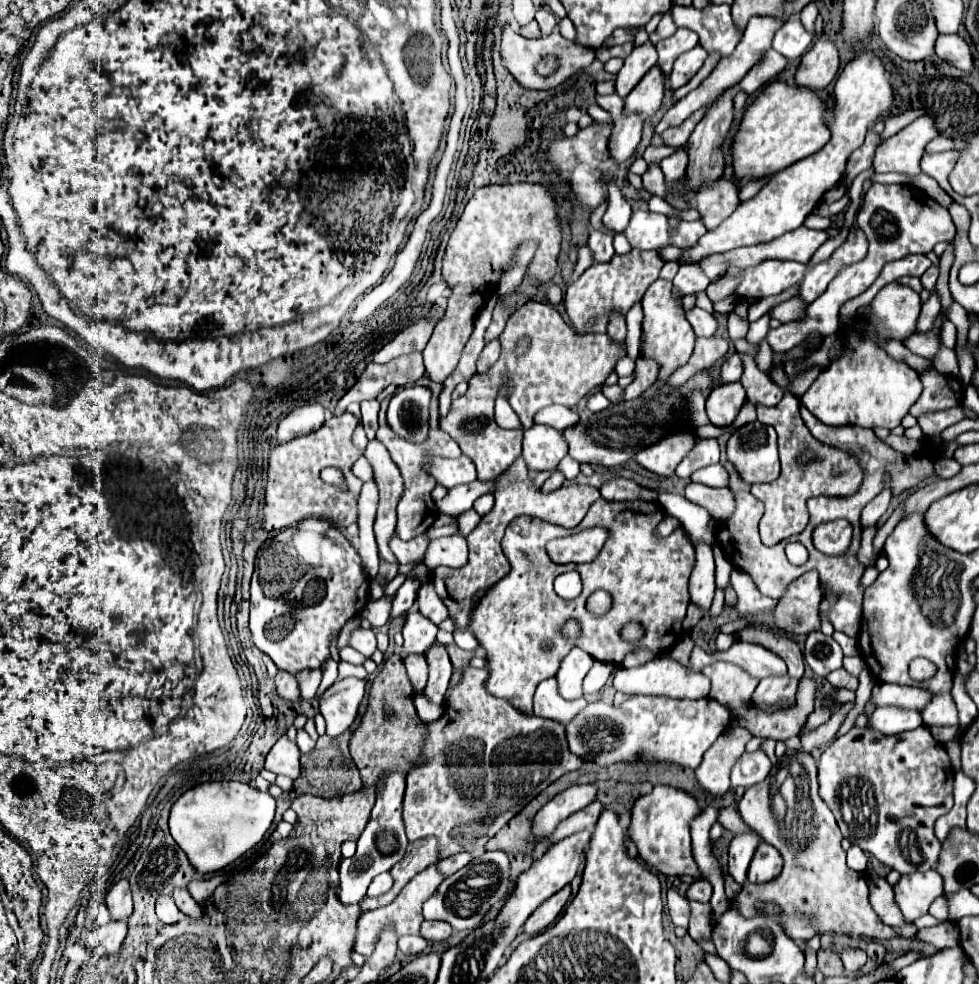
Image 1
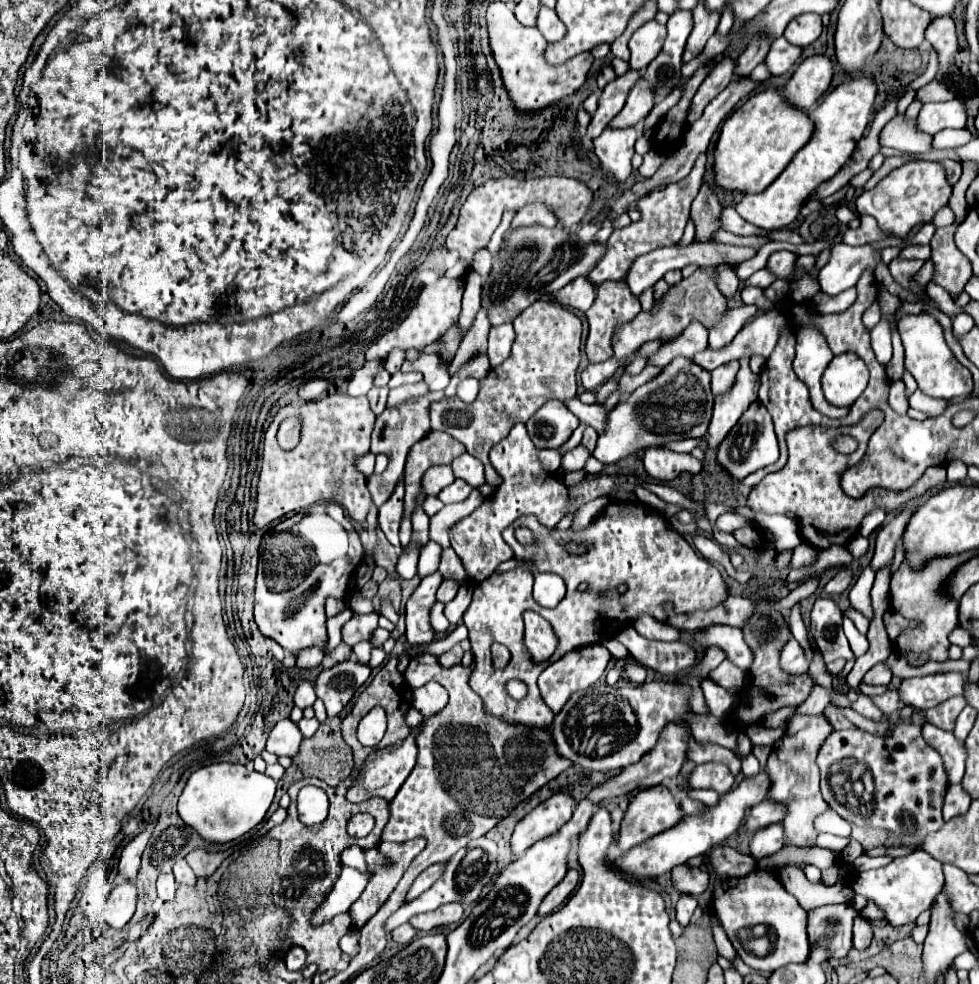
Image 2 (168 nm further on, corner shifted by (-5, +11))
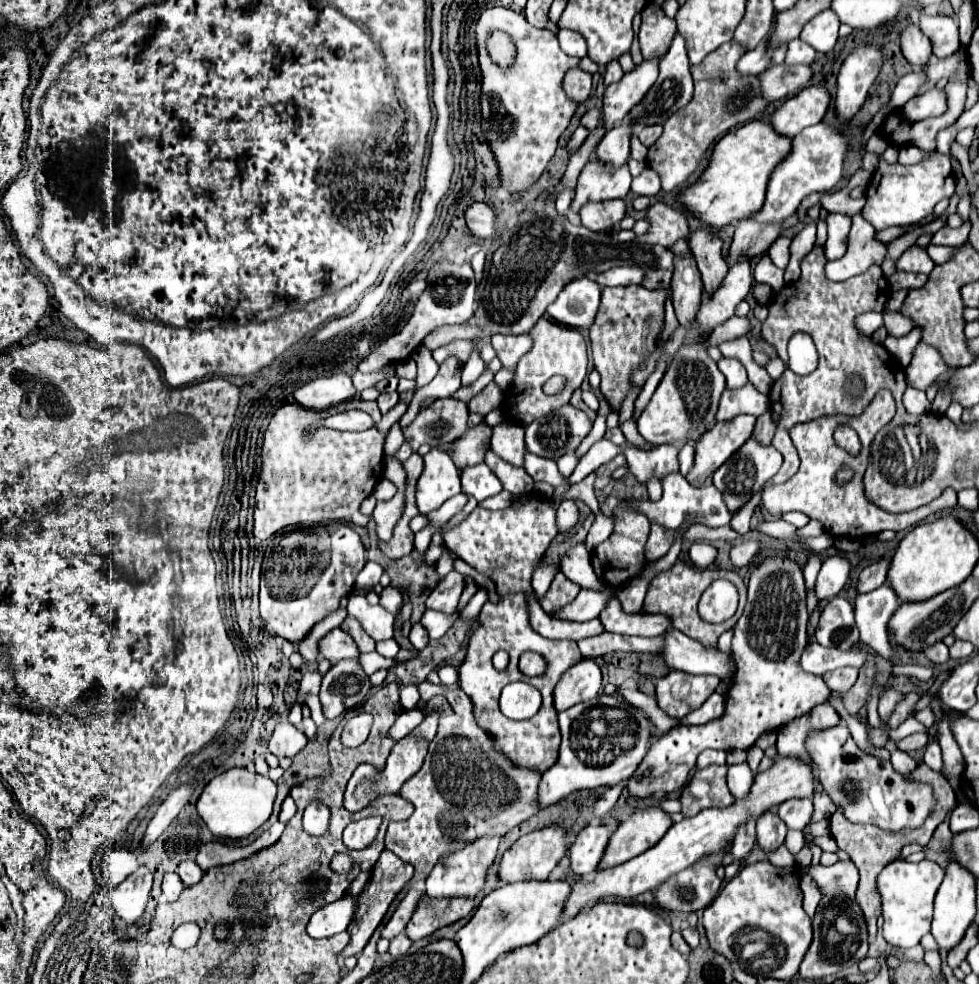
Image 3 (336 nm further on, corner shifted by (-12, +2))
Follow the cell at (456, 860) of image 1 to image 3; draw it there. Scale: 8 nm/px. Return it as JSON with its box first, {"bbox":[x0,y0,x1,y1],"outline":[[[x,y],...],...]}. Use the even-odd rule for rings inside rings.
{"bbox":[382,890,422,940],"outline":[[[410,890],[410,892],[404,896],[404,900],[400,900],[400,904],[396,906],[396,910],[394,910],[394,914],[392,914],[392,918],[390,918],[390,922],[382,928],[382,938],[388,938],[388,940],[390,940],[390,938],[394,938],[398,932],[404,932],[404,928],[406,928],[410,916],[412,916],[412,912],[414,912],[414,908],[416,908],[420,896],[422,896],[422,892]]]}

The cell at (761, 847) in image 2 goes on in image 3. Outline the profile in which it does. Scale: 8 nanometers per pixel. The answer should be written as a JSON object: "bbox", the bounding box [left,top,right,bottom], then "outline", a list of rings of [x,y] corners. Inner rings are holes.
{"bbox":[756,810,786,852],"outline":[[[766,810],[766,814],[762,818],[758,818],[756,822],[756,832],[758,832],[758,846],[768,852],[768,850],[776,850],[778,846],[784,844],[786,838],[786,824],[782,822],[782,818],[778,818],[778,814],[774,814],[774,810]]]}

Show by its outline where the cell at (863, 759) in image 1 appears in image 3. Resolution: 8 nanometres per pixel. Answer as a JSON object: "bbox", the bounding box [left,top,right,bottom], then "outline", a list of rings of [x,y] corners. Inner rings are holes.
{"bbox":[806,724,934,832],"outline":[[[846,724],[832,726],[830,730],[814,730],[814,734],[806,738],[806,752],[818,768],[818,778],[824,792],[836,806],[844,808],[850,822],[874,824],[894,832],[902,828],[918,828],[934,806],[932,786],[922,782],[906,782],[906,776],[894,772],[888,760],[864,754],[854,744]]]}

